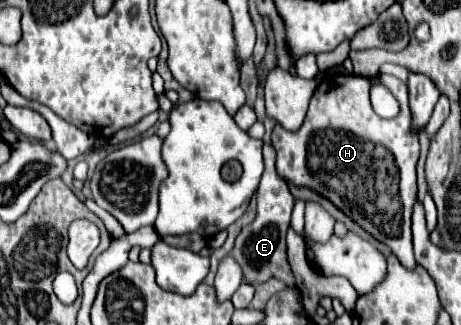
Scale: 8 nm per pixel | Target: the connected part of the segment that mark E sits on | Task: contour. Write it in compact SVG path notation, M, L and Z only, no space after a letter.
M265 144L263 156L265 156L265 172L257 188L257 218L253 220L253 224L241 230L231 254L237 258L237 262L241 262L247 282L257 286L269 278L279 278L287 286L295 286L295 276L287 264L287 252L285 252L287 250L285 234L287 234L289 220L291 220L293 194L289 192L287 182L275 170L275 150L269 144Z

